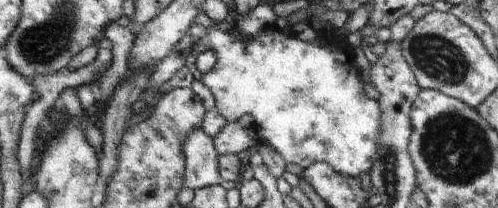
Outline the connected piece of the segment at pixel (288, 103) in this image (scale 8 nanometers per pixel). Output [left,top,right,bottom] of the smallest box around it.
[186,23,384,178]

